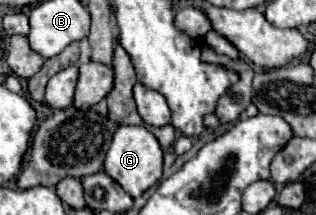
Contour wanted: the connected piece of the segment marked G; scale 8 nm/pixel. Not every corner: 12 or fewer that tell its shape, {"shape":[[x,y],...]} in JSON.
{"shape":[[118,126],[104,172],[132,198],[162,176],[162,148],[144,126]]}

